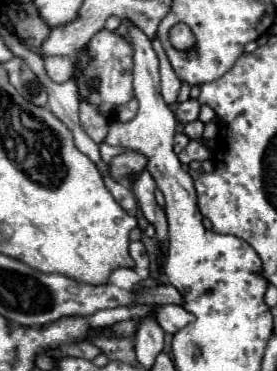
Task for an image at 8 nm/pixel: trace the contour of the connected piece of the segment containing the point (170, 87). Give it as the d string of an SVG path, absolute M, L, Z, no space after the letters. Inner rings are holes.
M157 35L153 37L151 45L153 45L153 49L155 49L155 53L157 53L159 61L161 61L161 95L165 99L165 103L171 105L171 103L177 101L177 93L181 89L181 79L171 69L171 63L169 63L169 59L167 59L167 55L165 55L165 51L163 51L161 41L159 41Z

